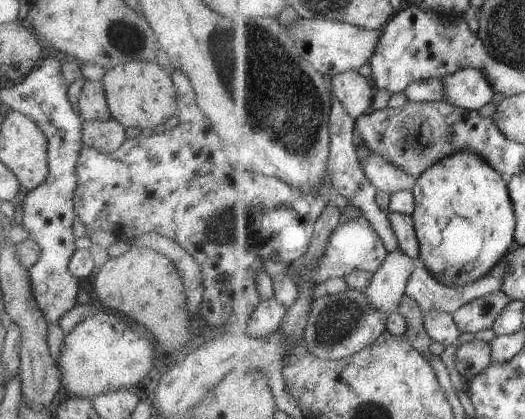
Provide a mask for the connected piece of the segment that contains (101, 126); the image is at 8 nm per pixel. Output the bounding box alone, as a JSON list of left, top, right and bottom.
[82,118,125,154]

